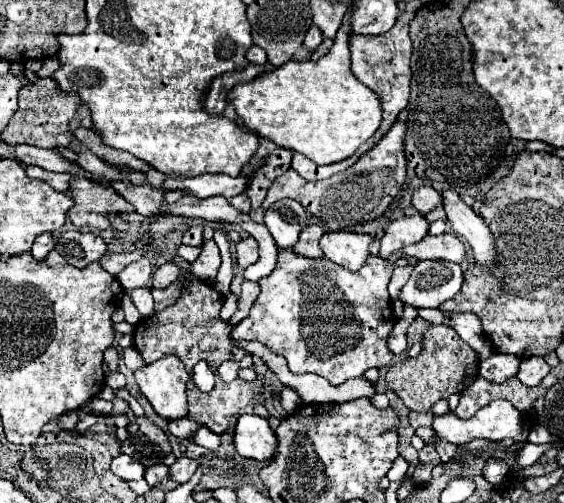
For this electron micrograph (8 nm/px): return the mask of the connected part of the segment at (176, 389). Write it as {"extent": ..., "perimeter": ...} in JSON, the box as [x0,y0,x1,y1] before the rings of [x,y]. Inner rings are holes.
{"extent":[134,356,188,420],"perimeter":[[[164,356],[162,360],[138,368],[134,372],[140,392],[148,398],[158,416],[166,420],[184,418],[188,412],[186,382],[188,372],[176,356]]]}

